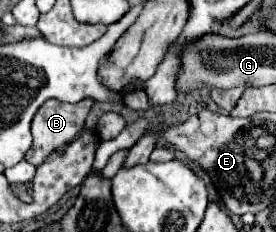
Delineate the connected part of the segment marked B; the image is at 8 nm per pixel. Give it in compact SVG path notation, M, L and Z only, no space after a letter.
M84 98L76 104L60 100L44 102L32 120L34 142L24 158L40 166L56 148L72 142L84 130L86 116L93 104L94 98Z

